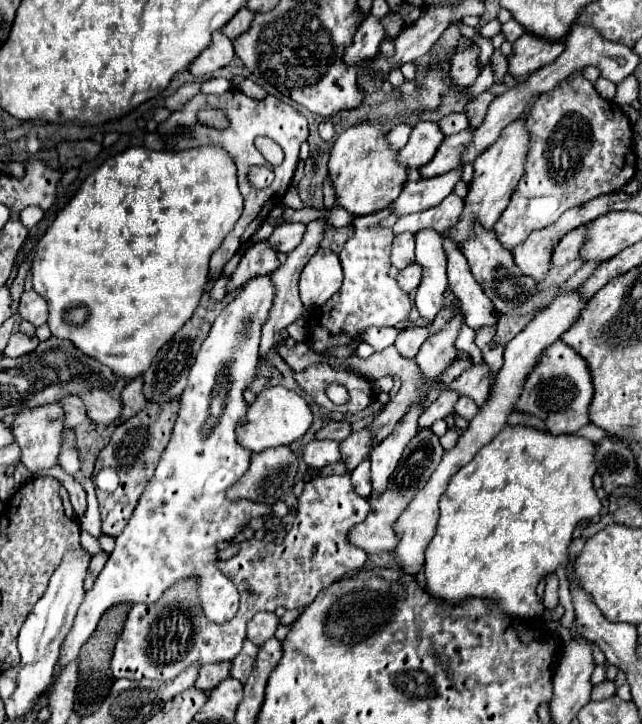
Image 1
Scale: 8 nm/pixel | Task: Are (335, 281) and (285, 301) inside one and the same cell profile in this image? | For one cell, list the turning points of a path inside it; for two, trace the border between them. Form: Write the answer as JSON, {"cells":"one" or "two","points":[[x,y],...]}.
{"cells":"two","points":[[305,308],[300,299],[298,281],[304,265],[308,263],[310,257],[320,248]]}

